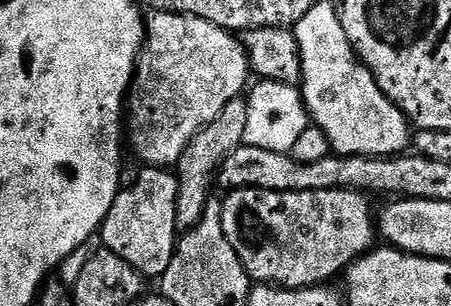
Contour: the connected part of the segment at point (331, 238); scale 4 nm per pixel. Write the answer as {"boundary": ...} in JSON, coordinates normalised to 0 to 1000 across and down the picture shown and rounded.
{"boundary":[[[525,618],[492,641],[490,735],[543,892],[568,928],[647,944],[703,938],[732,928],[741,899],[758,902],[789,846],[798,846],[834,804],[836,703],[829,686],[823,693],[820,657],[825,660],[803,624],[765,618],[641,631],[614,631],[596,618]]]}

